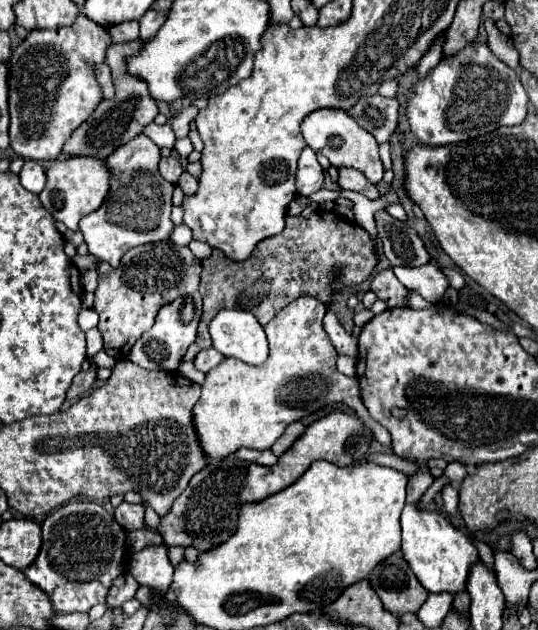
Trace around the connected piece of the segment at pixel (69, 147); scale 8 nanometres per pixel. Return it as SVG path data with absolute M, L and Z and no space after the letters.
M128 41L128 43L112 43L106 49L106 63L112 67L112 79L114 79L114 87L116 87L116 95L114 99L102 99L100 105L94 109L92 117L88 117L88 121L80 123L72 137L64 143L64 153L70 157L96 157L96 159L106 159L114 149L118 149L120 145L128 143L130 139L134 139L136 135L142 133L144 125L152 123L154 117L158 115L158 105L156 101L150 97L148 87L144 81L140 81L138 77L130 77L124 65L124 59L128 55L138 53L140 49L140 41Z

